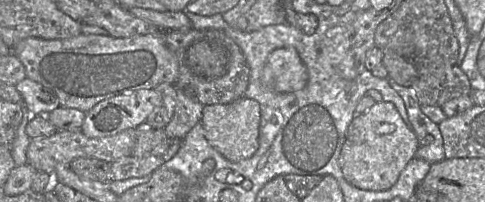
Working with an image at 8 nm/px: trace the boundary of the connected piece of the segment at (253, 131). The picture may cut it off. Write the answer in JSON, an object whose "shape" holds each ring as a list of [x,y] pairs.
{"shape":[[[242,97],[228,104],[206,105],[200,122],[209,144],[231,162],[248,159],[259,148],[260,104],[256,100]]]}

